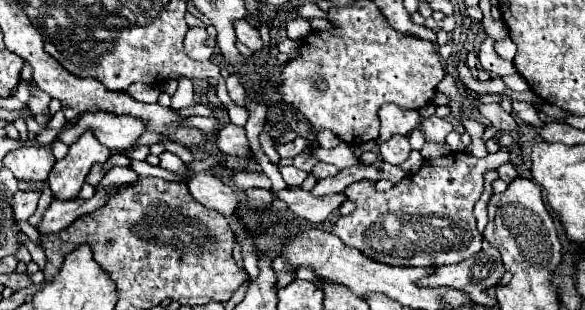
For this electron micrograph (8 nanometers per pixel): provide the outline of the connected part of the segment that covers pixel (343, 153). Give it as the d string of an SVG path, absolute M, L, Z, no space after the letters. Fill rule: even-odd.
M340 144L340 146L330 148L330 150L316 146L316 148L312 148L310 152L312 152L312 156L318 158L320 162L328 162L328 164L334 164L334 166L338 166L338 168L348 168L348 166L360 164L360 160L354 158L352 146L348 146L348 144Z

